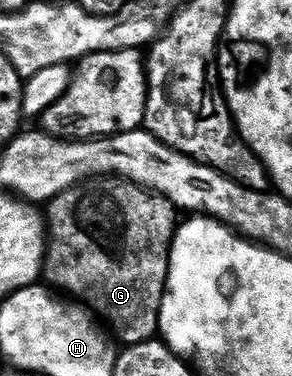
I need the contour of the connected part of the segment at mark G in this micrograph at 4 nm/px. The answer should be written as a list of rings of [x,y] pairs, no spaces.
[[[92,178],[76,184],[56,196],[45,208],[48,237],[47,255],[43,257],[43,276],[48,280],[46,283],[86,306],[104,325],[111,324],[110,331],[116,337],[119,335],[124,345],[156,339],[159,311],[167,292],[171,242],[177,231],[175,215],[177,209],[173,202],[138,184],[132,184],[130,180]]]

